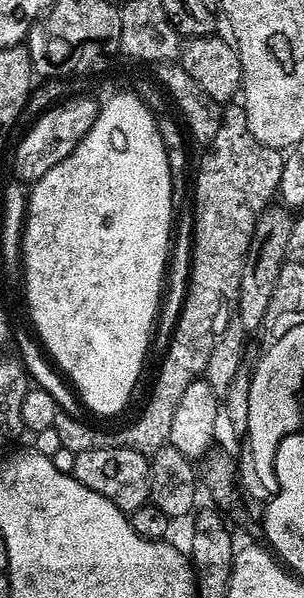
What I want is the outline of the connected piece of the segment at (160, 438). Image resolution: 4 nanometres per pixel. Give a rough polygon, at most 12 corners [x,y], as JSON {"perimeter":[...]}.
{"perimeter":[[239,104],[193,178],[187,295],[151,399],[112,434],[60,412],[76,455],[168,445],[238,303],[285,154]]}

